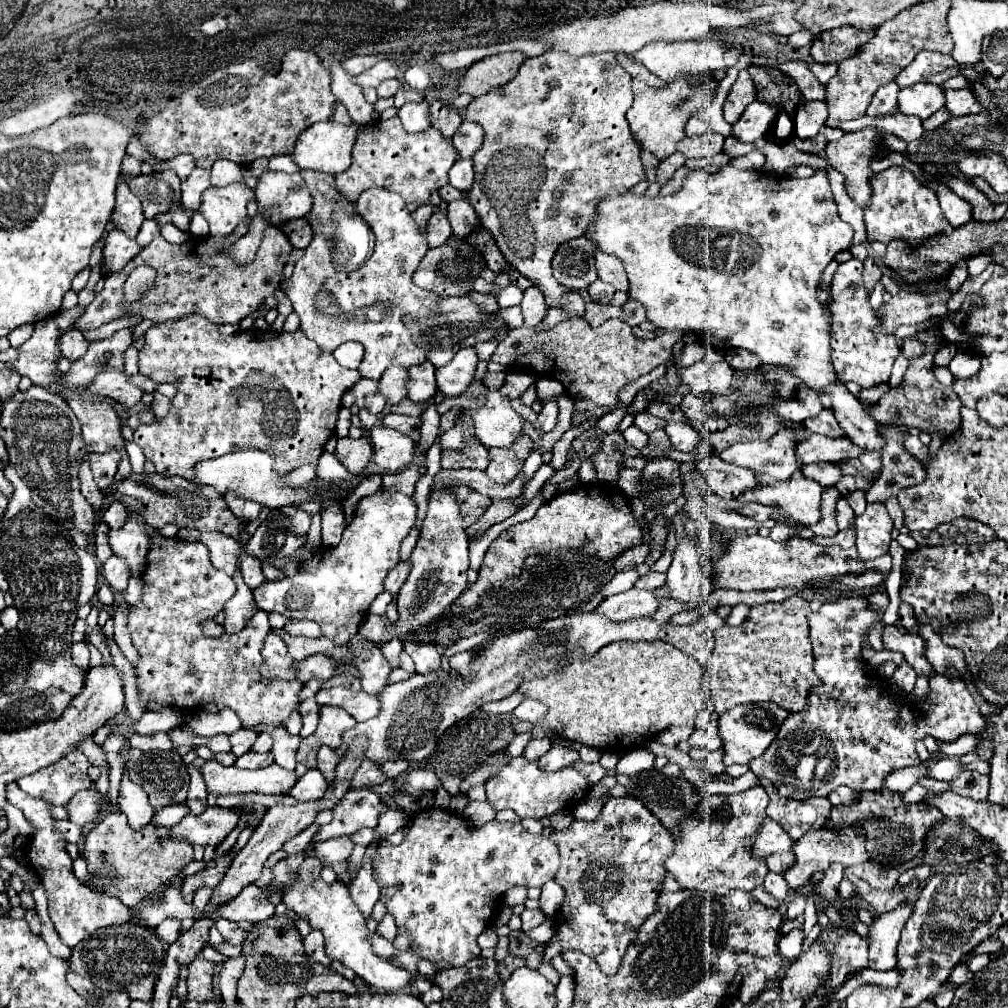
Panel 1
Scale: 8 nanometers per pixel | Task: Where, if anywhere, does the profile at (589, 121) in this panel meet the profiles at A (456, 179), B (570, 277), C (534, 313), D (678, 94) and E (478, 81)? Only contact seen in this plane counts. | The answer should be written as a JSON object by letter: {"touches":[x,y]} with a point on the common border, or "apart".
{"A":{"touches":[473,176]},"B":{"touches":[556,251]},"C":{"touches":[542,294]},"D":{"touches":[628,121]},"E":{"touches":[505,82]}}

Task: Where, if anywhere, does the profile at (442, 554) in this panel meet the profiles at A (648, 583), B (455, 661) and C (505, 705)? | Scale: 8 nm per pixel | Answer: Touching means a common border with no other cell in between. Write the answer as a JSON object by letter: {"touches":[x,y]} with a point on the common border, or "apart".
{"A":"apart","B":"apart","C":"apart"}

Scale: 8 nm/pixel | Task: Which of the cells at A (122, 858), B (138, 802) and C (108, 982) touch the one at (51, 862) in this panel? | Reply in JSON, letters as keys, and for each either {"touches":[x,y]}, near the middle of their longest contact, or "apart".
{"A":{"touches":[109,895]},"B":"apart","C":{"touches":[102,927]}}

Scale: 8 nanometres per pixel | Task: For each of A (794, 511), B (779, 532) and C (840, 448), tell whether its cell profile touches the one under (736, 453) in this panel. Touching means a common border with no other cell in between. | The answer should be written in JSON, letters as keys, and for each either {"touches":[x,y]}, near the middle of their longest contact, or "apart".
{"A":{"touches":[778,479]},"B":"apart","C":{"touches":[795,454]}}

